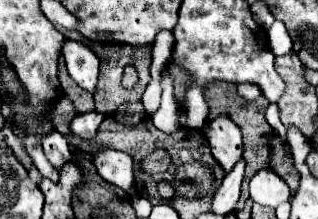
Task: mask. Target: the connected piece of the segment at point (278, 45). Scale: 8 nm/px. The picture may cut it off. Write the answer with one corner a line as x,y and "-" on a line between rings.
274,22
270,28
268,28
268,40
270,40
270,50
276,54
276,56
282,56
282,54
288,54
292,52
292,38
286,30
286,24
284,22

